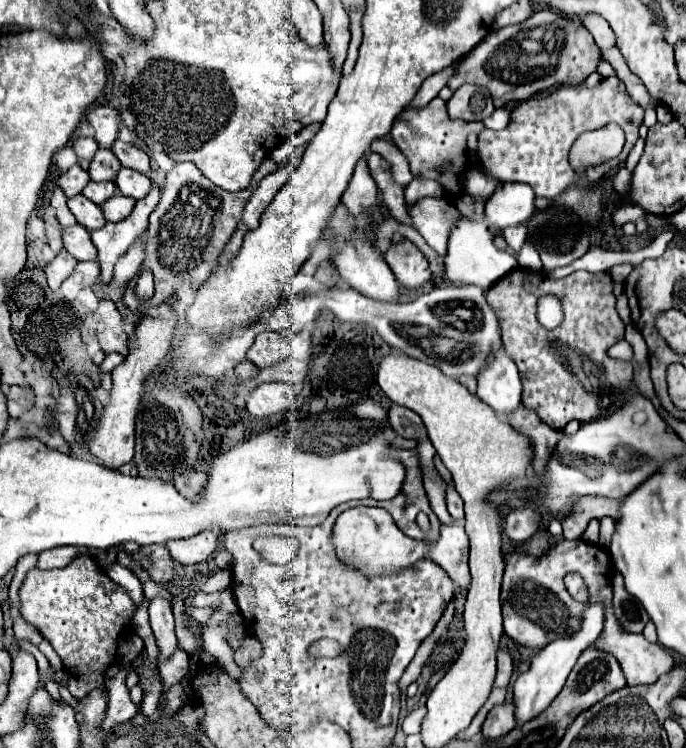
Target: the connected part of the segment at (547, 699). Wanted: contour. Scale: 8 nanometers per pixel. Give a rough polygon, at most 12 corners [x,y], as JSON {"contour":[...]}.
{"contour":[[588,602],[578,630],[550,642],[514,684],[518,726],[560,694],[604,628]]}

